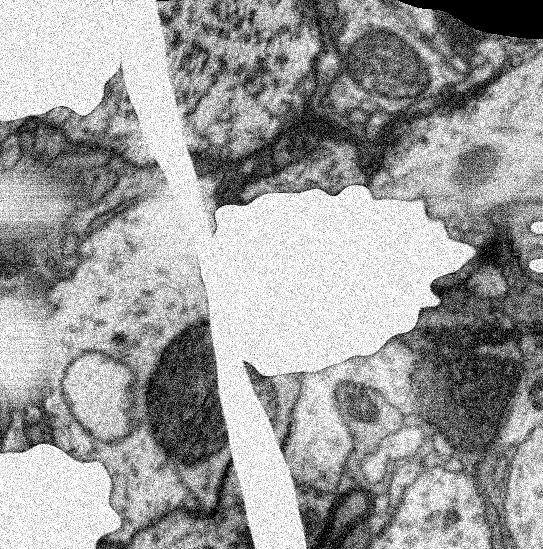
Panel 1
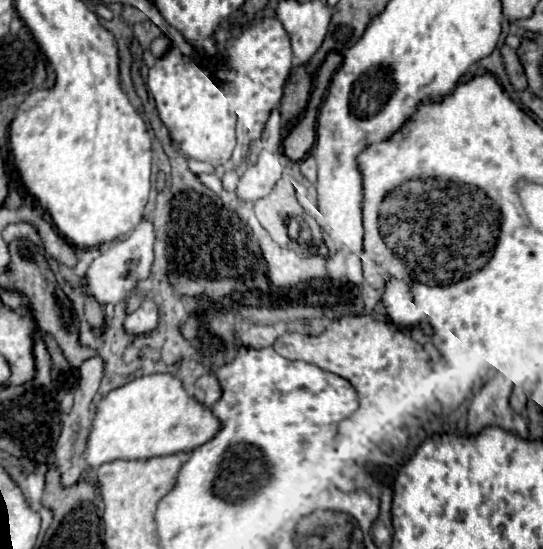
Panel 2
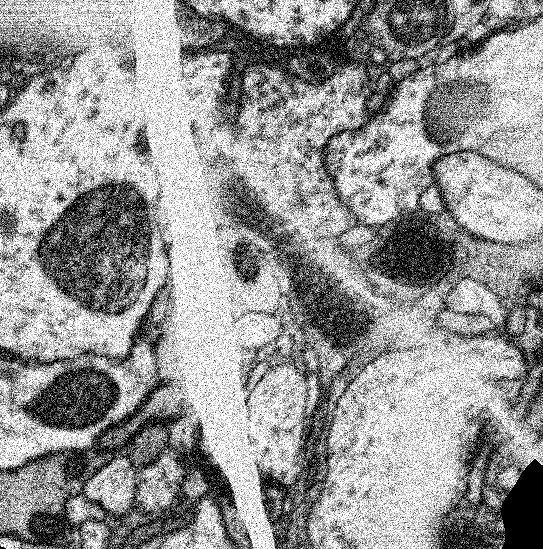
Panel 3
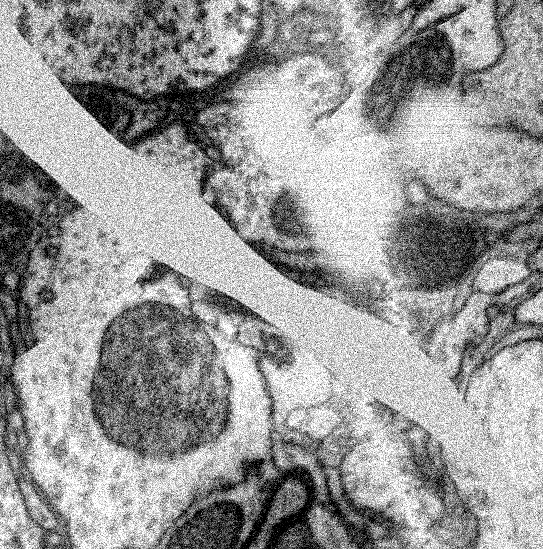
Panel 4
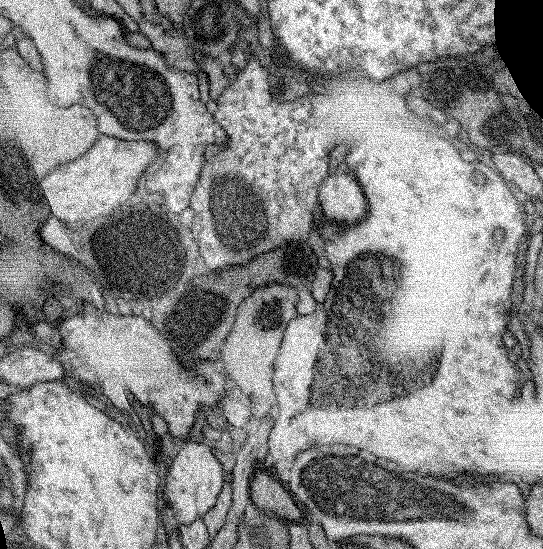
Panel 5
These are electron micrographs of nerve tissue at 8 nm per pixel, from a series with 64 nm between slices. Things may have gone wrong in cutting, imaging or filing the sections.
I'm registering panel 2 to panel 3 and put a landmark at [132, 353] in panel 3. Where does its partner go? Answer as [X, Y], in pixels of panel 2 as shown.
[344, 160]

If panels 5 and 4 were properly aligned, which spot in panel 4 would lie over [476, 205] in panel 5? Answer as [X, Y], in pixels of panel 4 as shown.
[61, 269]

